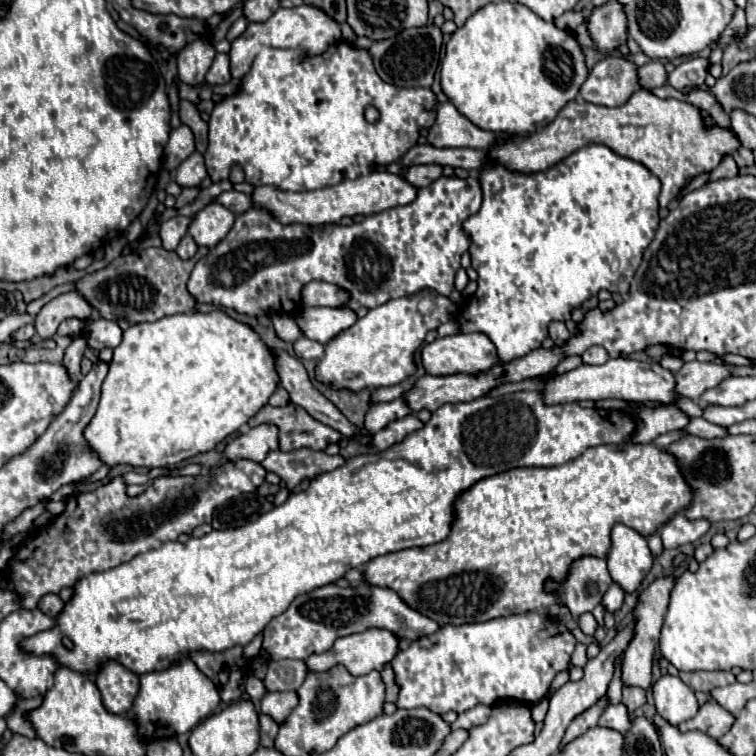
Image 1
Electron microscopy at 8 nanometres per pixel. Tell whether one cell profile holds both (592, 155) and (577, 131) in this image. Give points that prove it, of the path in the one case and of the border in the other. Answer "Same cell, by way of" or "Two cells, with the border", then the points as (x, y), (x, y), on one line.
Two cells, with the border (553, 167), (556, 163), (560, 163), (562, 159), (572, 155), (572, 153), (593, 144), (606, 145), (616, 155), (632, 159)

